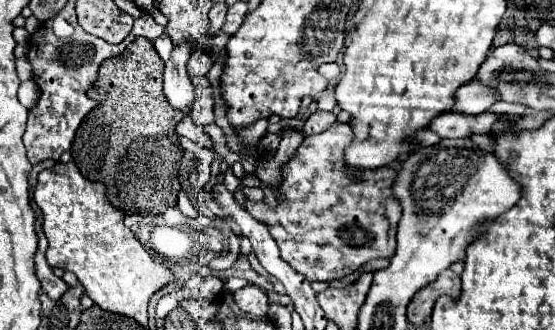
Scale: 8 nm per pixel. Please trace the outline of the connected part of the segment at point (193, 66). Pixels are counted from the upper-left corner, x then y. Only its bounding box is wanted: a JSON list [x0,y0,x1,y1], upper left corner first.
[187,51,213,77]

